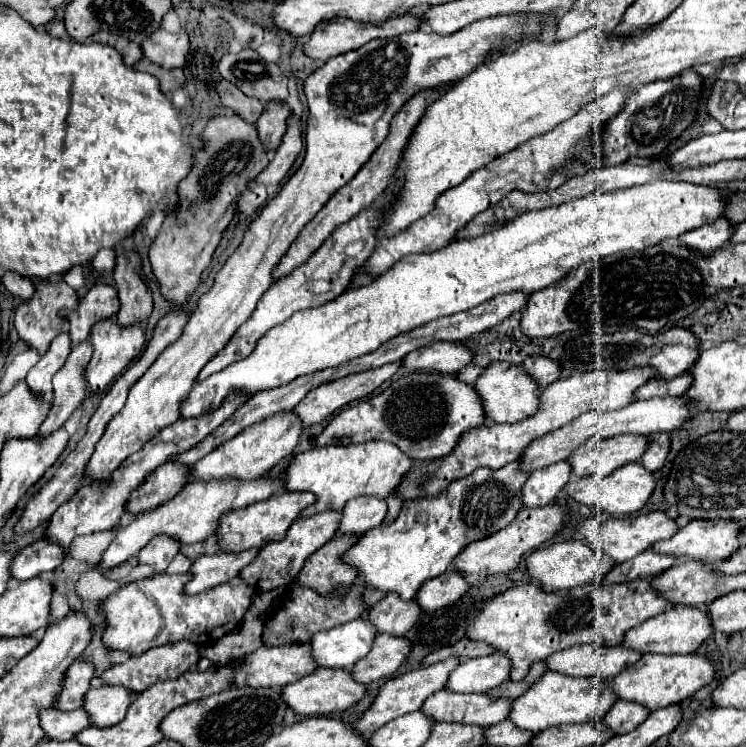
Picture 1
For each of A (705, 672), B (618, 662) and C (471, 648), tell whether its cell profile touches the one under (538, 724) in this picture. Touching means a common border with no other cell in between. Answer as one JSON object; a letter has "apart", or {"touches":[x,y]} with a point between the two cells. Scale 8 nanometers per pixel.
{"A":{"touches":[611,689]},"B":{"touches":[576,675]},"C":"apart"}

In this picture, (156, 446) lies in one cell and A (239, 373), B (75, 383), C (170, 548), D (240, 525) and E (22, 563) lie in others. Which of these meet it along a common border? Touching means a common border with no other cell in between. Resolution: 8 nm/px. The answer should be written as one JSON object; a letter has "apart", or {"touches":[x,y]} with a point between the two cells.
{"A":{"touches":[215,408]},"B":"apart","C":"apart","D":"apart","E":{"touches":[57,544]}}

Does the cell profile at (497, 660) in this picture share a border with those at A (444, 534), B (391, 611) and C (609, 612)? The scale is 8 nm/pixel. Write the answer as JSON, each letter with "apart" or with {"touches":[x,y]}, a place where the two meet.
{"A":"apart","B":"apart","C":{"touches":[507,659]}}

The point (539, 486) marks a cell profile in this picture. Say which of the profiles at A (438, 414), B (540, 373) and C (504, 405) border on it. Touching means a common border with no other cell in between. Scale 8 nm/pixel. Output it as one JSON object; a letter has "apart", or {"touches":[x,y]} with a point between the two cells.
{"A":"apart","B":"apart","C":"apart"}

